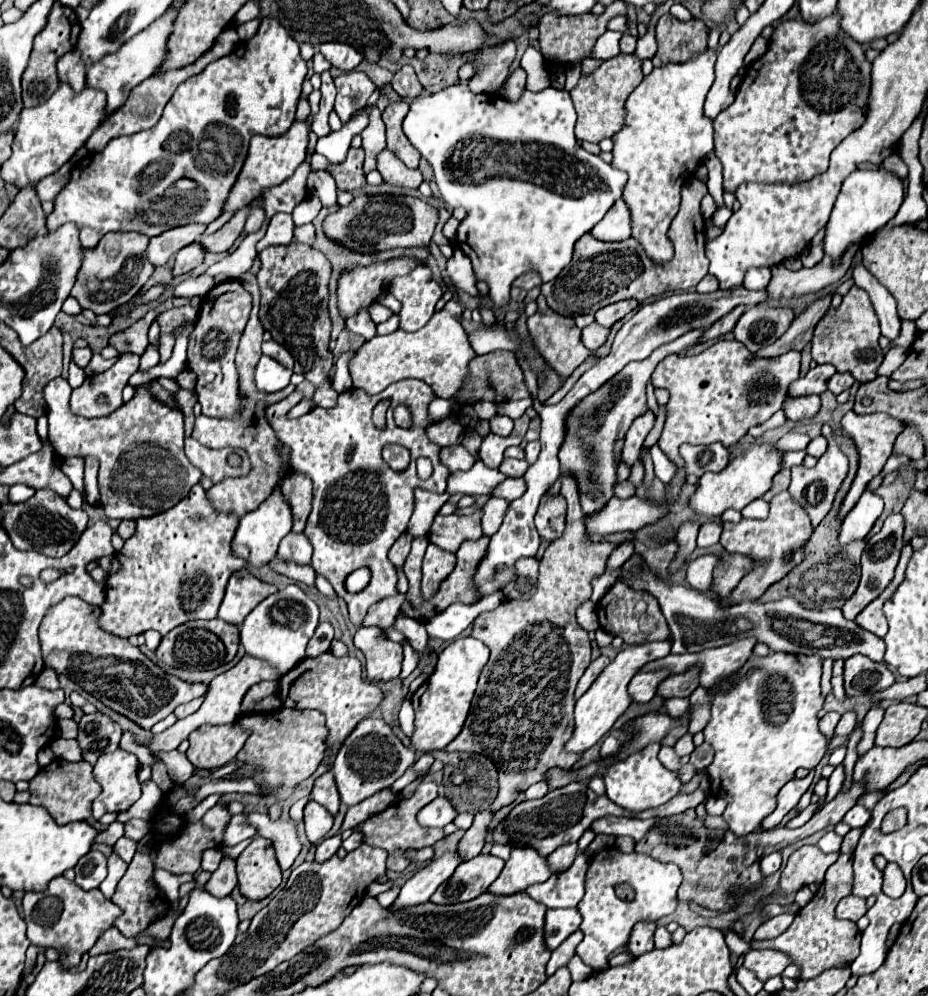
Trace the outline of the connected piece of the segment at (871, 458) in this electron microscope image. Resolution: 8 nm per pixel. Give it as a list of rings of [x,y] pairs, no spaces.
[[[847,411],[841,419],[841,427],[843,431],[853,439],[855,447],[857,447],[857,453],[859,453],[859,469],[857,469],[857,475],[853,479],[853,485],[849,489],[849,493],[845,495],[843,499],[843,505],[839,509],[839,517],[843,519],[851,509],[853,505],[857,503],[857,497],[861,497],[861,493],[865,491],[867,483],[873,479],[873,477],[867,477],[867,473],[875,473],[879,475],[885,461],[889,459],[891,455],[891,449],[893,449],[893,443],[897,439],[897,435],[903,431],[903,423],[897,421],[895,417],[887,415],[887,413],[871,413],[871,415],[857,415],[855,411]]]

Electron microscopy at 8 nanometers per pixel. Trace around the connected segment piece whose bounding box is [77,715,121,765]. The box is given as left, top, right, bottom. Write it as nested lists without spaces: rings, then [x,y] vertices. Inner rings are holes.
[[[95,715],[95,721],[81,721],[81,731],[77,735],[79,747],[83,749],[83,759],[89,761],[91,765],[95,765],[99,755],[115,751],[119,747],[119,739],[121,739],[119,723],[113,723],[113,733],[107,735],[105,723],[101,721],[101,717],[103,715]],[[91,723],[95,723],[95,725],[91,725]],[[91,727],[95,727],[95,731]]]

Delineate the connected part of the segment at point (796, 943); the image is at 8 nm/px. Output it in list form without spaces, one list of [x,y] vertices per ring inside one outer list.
[[[841,853],[839,859],[827,871],[827,877],[825,877],[823,885],[819,887],[819,891],[815,893],[815,897],[795,915],[795,921],[791,923],[791,927],[775,939],[767,939],[767,941],[751,939],[751,947],[753,949],[775,949],[775,951],[781,951],[787,957],[791,957],[791,963],[799,965],[799,969],[801,969],[799,979],[813,979],[833,967],[849,967],[855,961],[855,957],[859,955],[861,931],[859,931],[857,923],[847,921],[847,919],[845,921],[837,919],[835,907],[845,895],[851,893],[851,875],[853,875],[851,855]]]

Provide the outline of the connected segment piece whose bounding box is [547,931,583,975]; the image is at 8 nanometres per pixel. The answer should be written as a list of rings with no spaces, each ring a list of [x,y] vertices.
[[[575,931],[573,935],[569,935],[569,937],[553,951],[553,955],[551,955],[549,963],[547,963],[547,975],[553,975],[559,967],[563,967],[563,965],[567,965],[567,963],[571,961],[571,957],[575,955],[575,947],[581,943],[581,939],[583,939],[583,933],[581,933],[581,931]]]

